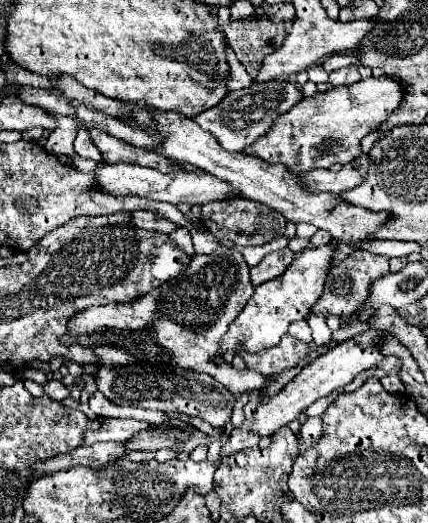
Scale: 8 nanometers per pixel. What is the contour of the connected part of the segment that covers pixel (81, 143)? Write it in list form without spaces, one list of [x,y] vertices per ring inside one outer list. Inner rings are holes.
[[[78,127],[78,135],[76,135],[76,141],[74,141],[74,151],[84,157],[84,159],[94,159],[96,163],[104,163],[100,151],[96,149],[96,145],[90,141],[90,135],[88,135],[88,129],[84,127]]]

